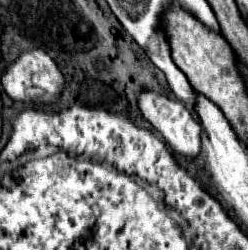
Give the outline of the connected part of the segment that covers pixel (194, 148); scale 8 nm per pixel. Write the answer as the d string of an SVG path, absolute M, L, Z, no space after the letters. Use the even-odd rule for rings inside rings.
M145 90L139 94L139 108L175 154L195 160L201 152L201 126L183 102Z

